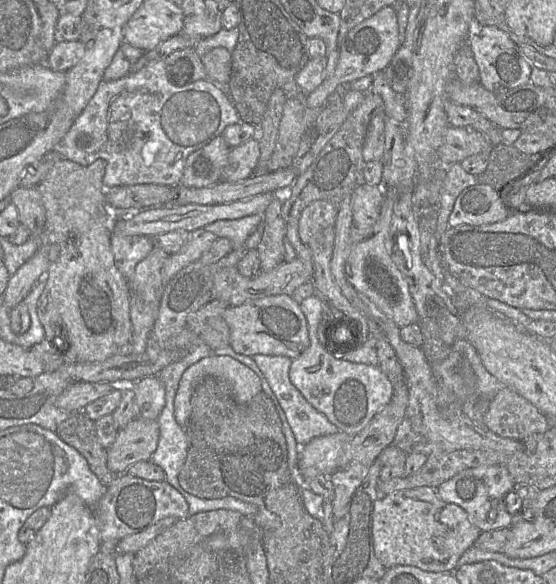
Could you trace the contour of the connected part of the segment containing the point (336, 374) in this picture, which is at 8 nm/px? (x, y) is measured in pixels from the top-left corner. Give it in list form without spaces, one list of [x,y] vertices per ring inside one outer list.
[[[312,296],[303,300],[300,307],[306,317],[310,345],[292,360],[290,381],[339,431],[355,436],[389,403],[393,395],[393,385],[378,365],[354,363],[334,356],[322,328],[326,301],[322,301],[319,296]]]

